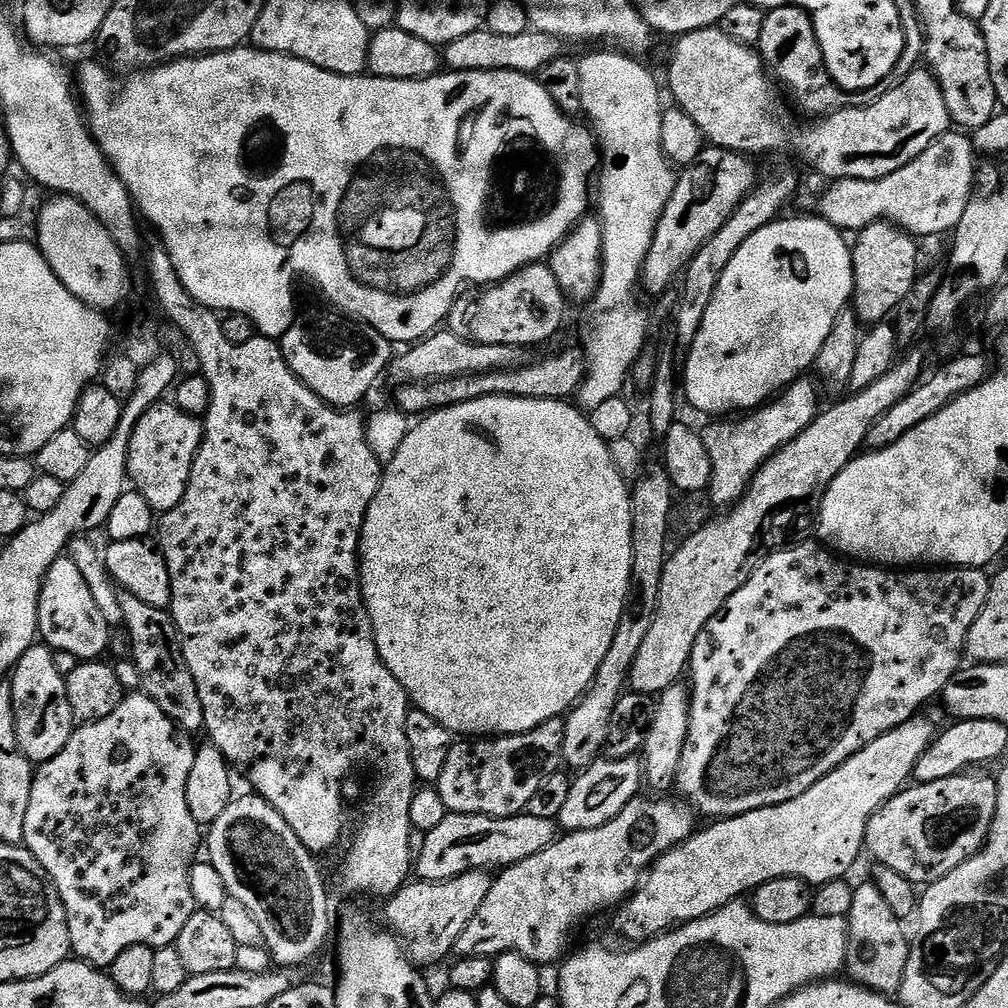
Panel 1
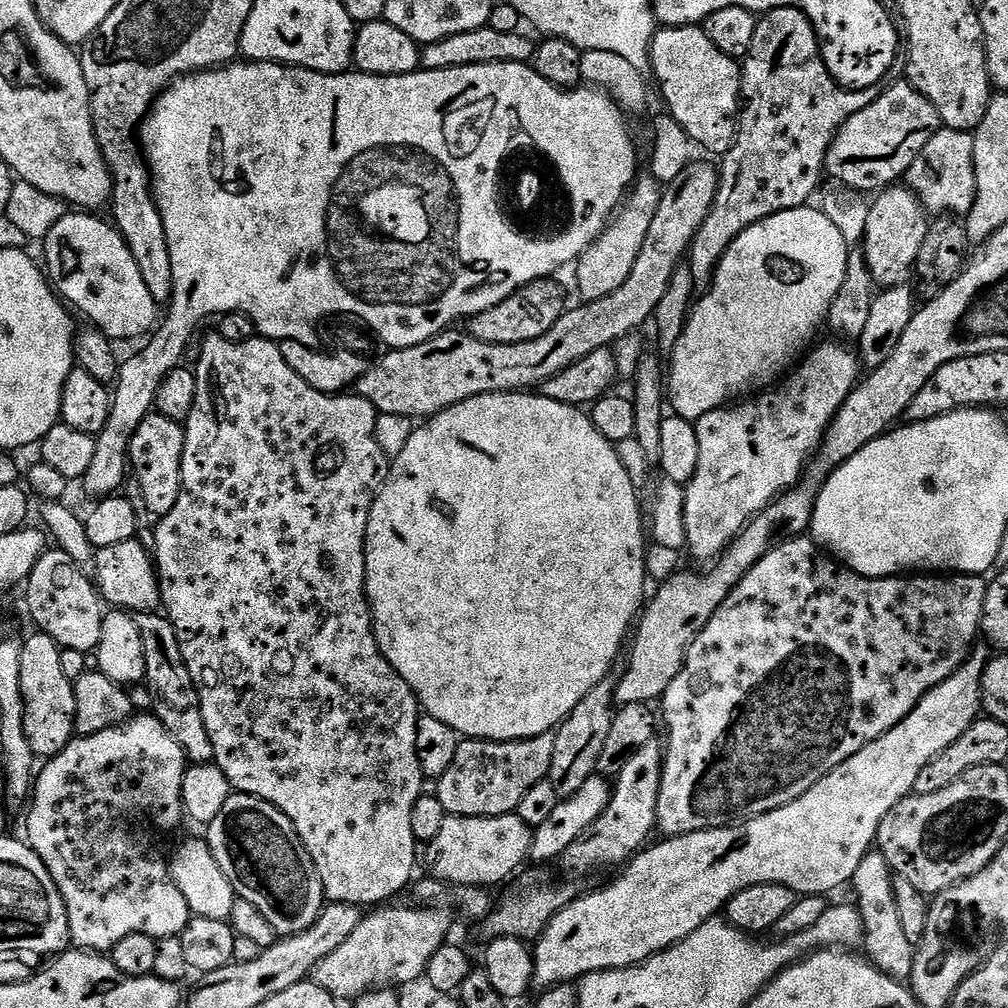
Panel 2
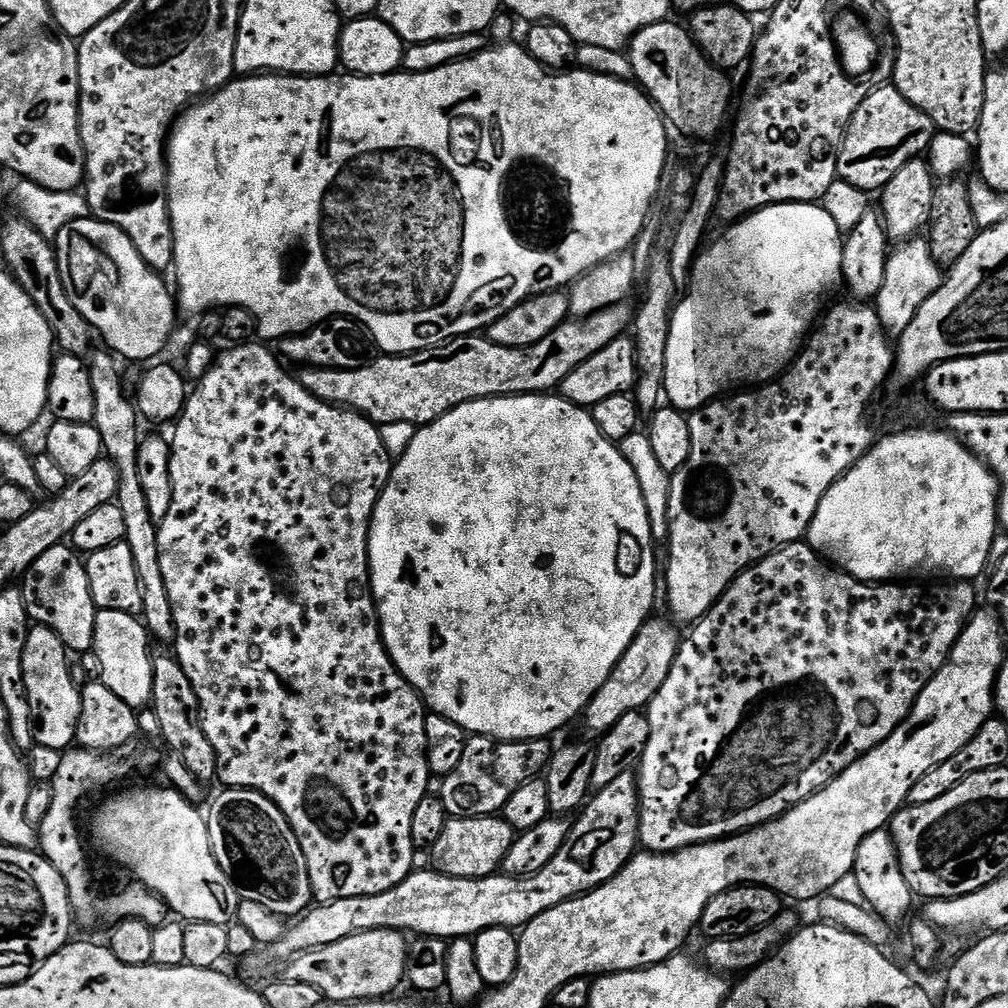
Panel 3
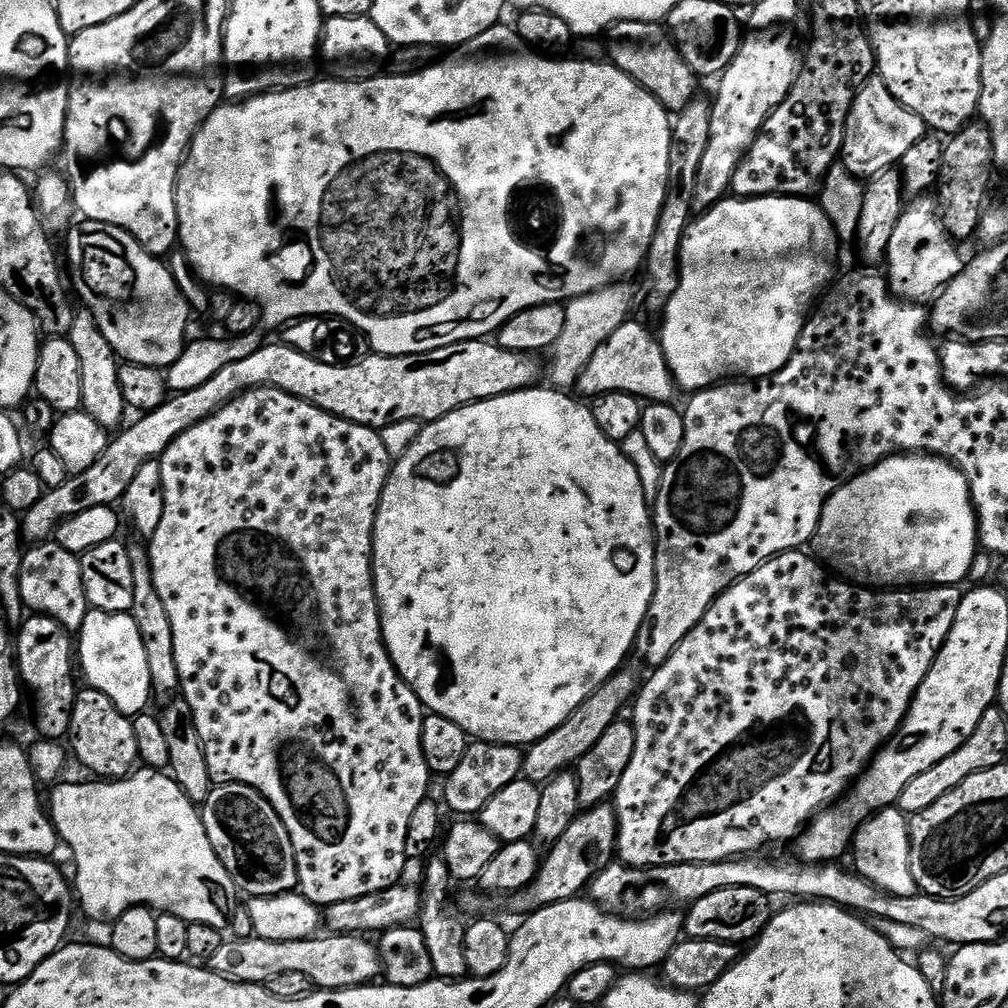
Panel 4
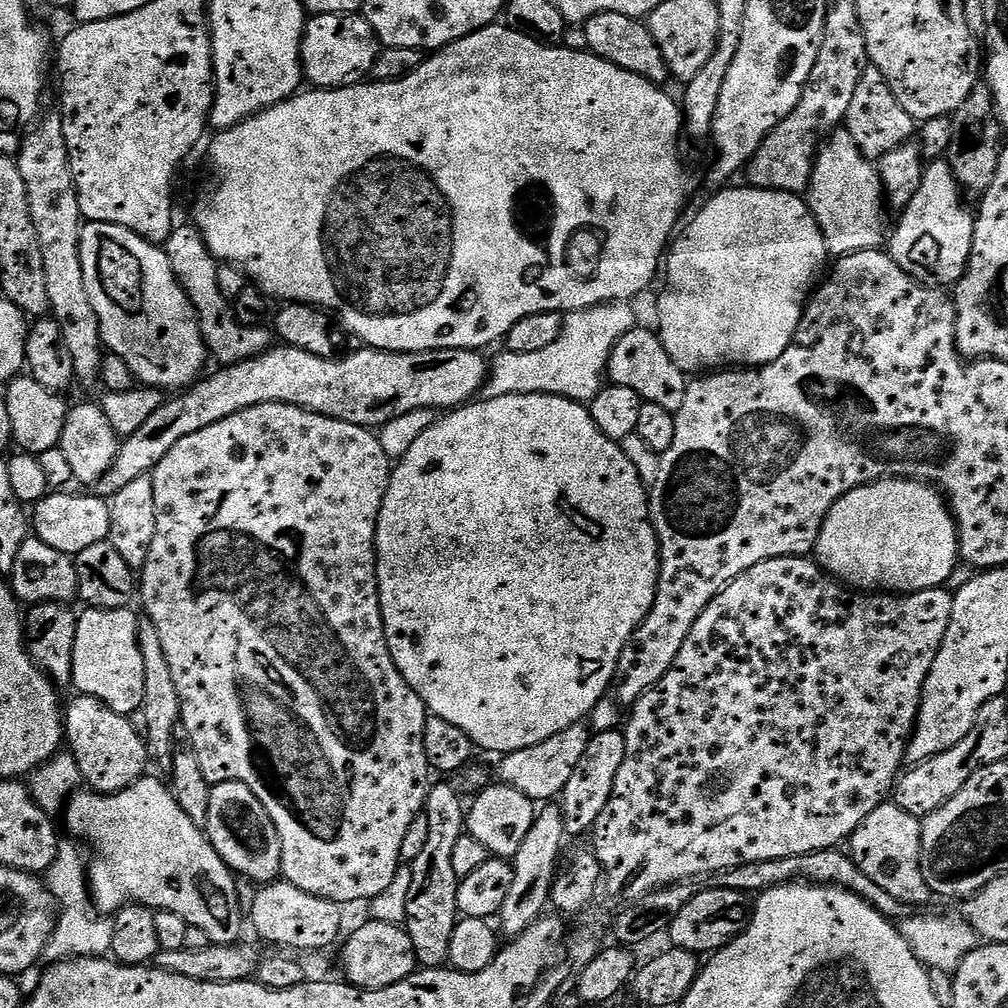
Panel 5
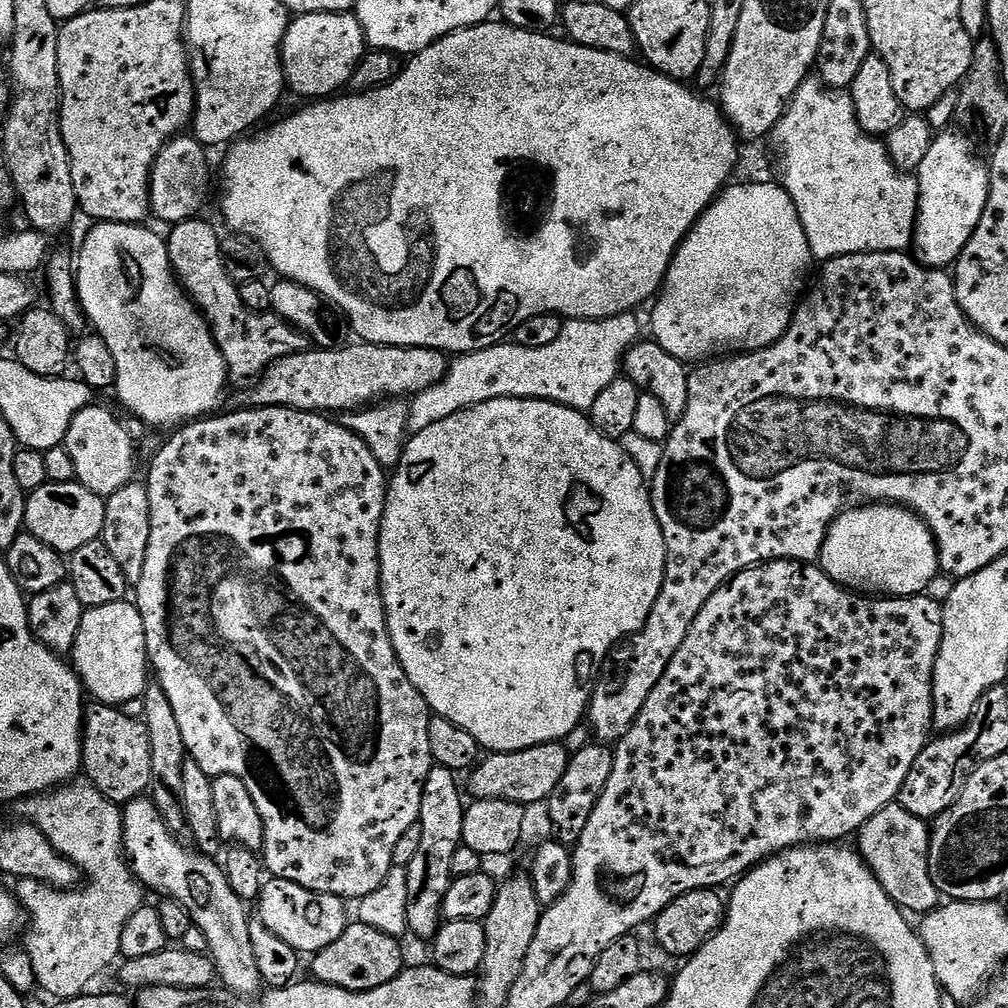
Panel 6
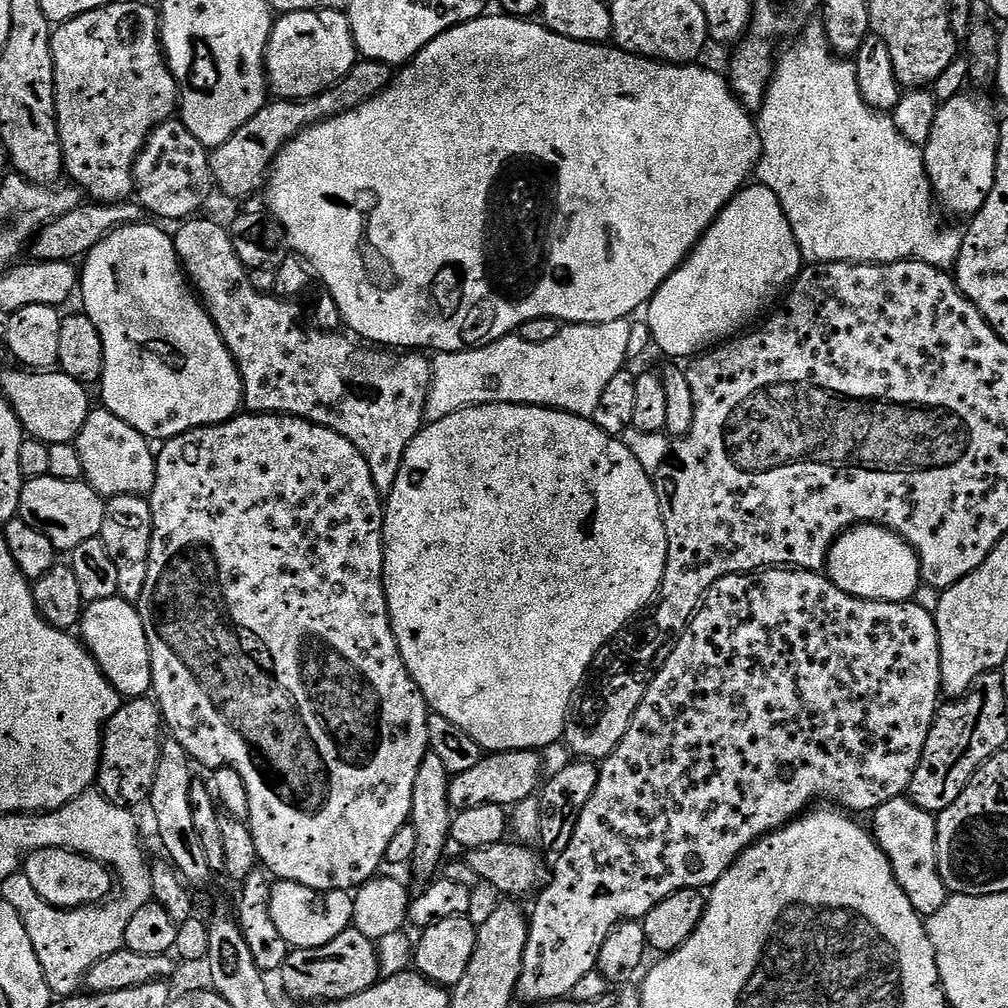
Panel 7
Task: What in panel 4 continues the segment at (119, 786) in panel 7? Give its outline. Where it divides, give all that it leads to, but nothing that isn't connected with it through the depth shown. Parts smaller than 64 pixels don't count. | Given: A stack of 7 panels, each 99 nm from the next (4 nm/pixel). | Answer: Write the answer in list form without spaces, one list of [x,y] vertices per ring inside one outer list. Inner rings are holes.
[[[85,687],[77,691],[74,714],[67,735],[67,739],[72,740],[71,755],[75,759],[77,756],[81,766],[89,768],[93,777],[119,780],[120,777],[129,775],[140,760],[136,728],[135,723],[120,713],[106,694],[100,693],[96,688]]]

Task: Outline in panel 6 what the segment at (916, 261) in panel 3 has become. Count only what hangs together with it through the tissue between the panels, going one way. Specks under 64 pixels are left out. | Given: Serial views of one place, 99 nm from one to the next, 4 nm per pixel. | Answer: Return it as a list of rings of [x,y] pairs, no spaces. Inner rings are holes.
[[[944,130],[933,135],[930,150],[926,150],[922,166],[914,173],[920,197],[911,251],[923,267],[944,270],[955,265],[978,222],[982,222],[982,210],[986,210],[990,190],[990,168],[985,157],[983,160],[972,153],[971,143],[973,141],[959,130]]]

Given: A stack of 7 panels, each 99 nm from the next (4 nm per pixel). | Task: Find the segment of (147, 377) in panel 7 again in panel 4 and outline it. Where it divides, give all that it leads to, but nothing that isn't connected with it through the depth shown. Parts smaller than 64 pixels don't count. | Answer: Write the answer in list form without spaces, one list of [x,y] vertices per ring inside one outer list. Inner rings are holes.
[[[81,219],[67,229],[67,236],[66,268],[67,271],[68,268],[72,271],[71,287],[74,292],[76,287],[77,294],[84,299],[83,307],[94,314],[102,334],[106,334],[106,342],[110,342],[117,357],[130,364],[141,364],[161,370],[169,369],[178,361],[189,339],[190,309],[186,298],[178,290],[167,263],[159,256],[151,256],[126,230],[110,226],[106,222]]]

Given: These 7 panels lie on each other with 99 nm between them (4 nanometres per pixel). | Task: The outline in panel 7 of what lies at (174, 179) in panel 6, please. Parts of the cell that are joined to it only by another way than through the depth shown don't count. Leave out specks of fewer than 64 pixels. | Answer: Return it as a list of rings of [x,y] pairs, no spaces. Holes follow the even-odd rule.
[[[180,119],[162,122],[148,135],[148,141],[138,154],[132,171],[132,186],[140,207],[145,213],[161,216],[156,217],[161,221],[183,222],[195,217],[199,213],[196,211],[207,202],[208,195],[214,192],[209,149],[186,130]]]

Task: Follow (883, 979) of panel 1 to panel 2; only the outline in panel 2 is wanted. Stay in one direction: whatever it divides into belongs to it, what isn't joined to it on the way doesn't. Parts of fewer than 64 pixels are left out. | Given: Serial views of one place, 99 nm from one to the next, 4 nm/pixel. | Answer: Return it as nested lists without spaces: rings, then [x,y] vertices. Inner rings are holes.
[[[873,850],[864,855],[862,862],[858,862],[858,870],[854,870],[850,888],[856,891],[854,904],[860,910],[864,927],[863,955],[882,974],[886,974],[892,980],[908,982],[911,981],[914,970],[916,949],[902,930],[901,918],[894,900],[893,877],[894,873],[889,868],[884,855],[879,850]]]

